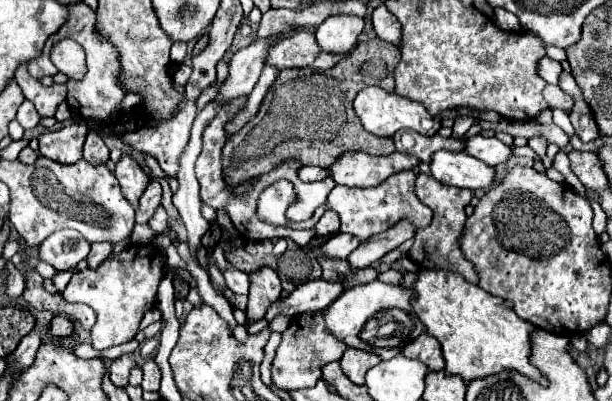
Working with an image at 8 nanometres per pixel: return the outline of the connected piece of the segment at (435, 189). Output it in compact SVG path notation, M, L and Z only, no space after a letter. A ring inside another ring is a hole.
M420 174L416 178L416 186L414 186L414 194L418 196L418 200L426 206L432 208L434 212L434 220L430 226L416 230L414 236L414 246L410 248L410 258L420 266L420 268L434 268L434 270L450 270L450 272L458 272L460 276L464 276L468 282L478 284L478 274L474 270L474 264L466 260L466 256L460 250L460 238L464 232L464 222L466 222L466 214L464 214L464 206L470 204L474 192L472 190L458 190L454 186L442 186L440 182L434 182L434 178Z

